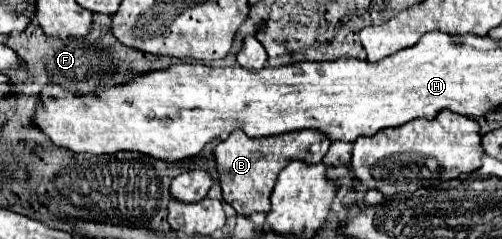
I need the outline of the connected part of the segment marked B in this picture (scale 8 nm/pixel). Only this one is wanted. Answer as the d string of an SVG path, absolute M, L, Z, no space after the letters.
M233 131L229 139L221 141L213 149L213 157L217 163L219 185L223 189L223 199L235 207L239 215L251 215L255 211L267 213L271 209L269 195L275 187L277 175L287 163L301 159L307 165L321 163L331 141L325 133L319 131L291 131L275 137L249 139L243 131Z

